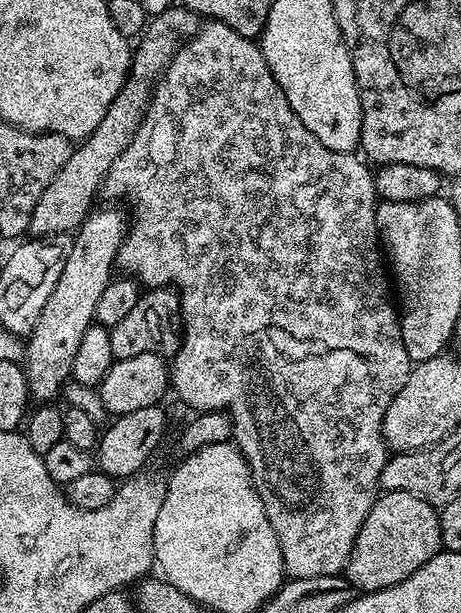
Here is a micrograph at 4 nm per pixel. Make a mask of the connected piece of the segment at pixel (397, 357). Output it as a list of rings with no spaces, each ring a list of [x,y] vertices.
[[[208,19],[206,22],[200,23],[199,31],[176,50],[175,57],[171,59],[169,66],[163,72],[163,77],[159,79],[152,91],[151,103],[147,105],[147,113],[143,115],[143,121],[137,130],[137,134],[128,148],[124,148],[123,153],[113,162],[109,174],[103,179],[101,192],[103,196],[107,195],[111,199],[108,201],[111,202],[119,202],[115,200],[121,199],[122,196],[128,196],[135,203],[135,220],[133,216],[115,259],[118,271],[138,280],[144,289],[172,288],[181,293],[181,343],[169,364],[170,387],[189,407],[195,408],[193,410],[196,413],[224,411],[231,417],[231,435],[234,443],[251,468],[251,476],[255,480],[255,488],[259,491],[259,497],[265,506],[265,514],[279,539],[284,573],[292,580],[340,575],[347,567],[355,539],[365,522],[365,518],[369,518],[369,510],[381,495],[379,479],[389,459],[387,439],[383,437],[383,419],[389,402],[393,402],[393,398],[399,393],[401,386],[405,386],[405,382],[411,377],[413,367],[413,361],[409,358],[409,354],[405,350],[405,342],[401,338],[397,304],[393,299],[393,284],[389,279],[388,269],[385,267],[384,253],[381,251],[381,233],[379,224],[375,221],[377,197],[372,169],[358,155],[350,152],[334,152],[329,150],[329,146],[321,146],[321,142],[317,142],[317,138],[313,138],[313,134],[309,134],[309,130],[305,130],[305,122],[301,122],[301,118],[297,118],[297,114],[293,114],[293,106],[289,106],[289,98],[285,98],[281,86],[277,86],[277,78],[273,78],[258,43],[237,34],[237,30],[225,26],[219,20]]]

